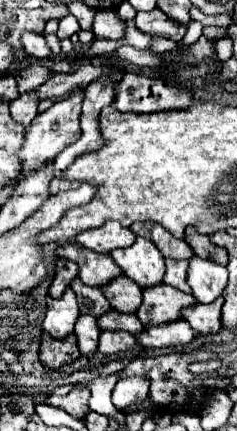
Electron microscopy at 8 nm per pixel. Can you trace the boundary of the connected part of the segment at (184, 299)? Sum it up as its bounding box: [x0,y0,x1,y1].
[137,283,197,327]

